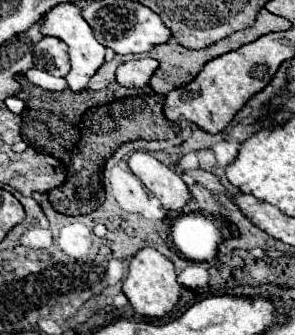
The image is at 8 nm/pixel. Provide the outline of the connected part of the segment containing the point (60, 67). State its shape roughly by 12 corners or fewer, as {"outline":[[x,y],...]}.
{"outline":[[42,37],[34,67],[54,77],[70,71],[66,43]]}

